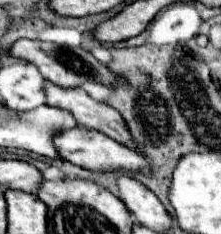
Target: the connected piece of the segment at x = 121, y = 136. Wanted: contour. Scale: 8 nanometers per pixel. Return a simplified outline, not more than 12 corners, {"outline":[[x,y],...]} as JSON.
{"outline":[[44,80],[48,106],[70,112],[80,126],[134,148],[122,116],[84,88]]}

